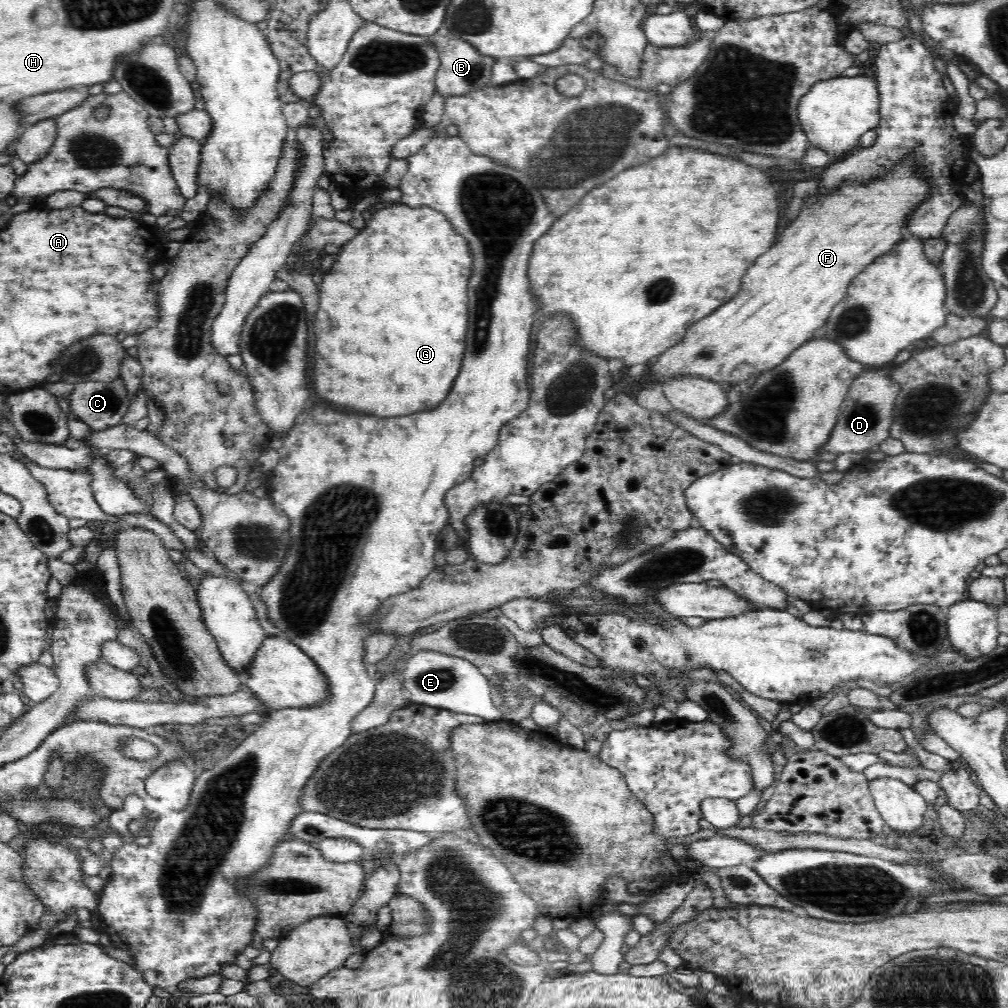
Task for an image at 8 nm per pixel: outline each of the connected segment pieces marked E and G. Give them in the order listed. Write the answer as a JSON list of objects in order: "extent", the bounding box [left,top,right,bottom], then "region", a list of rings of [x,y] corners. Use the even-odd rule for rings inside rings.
[{"extent":[403,650,506,721],"region":[[[421,650],[418,654],[409,655],[404,661],[403,688],[408,693],[413,705],[424,705],[434,708],[446,708],[462,714],[481,716],[486,721],[498,721],[506,715],[492,703],[490,680],[480,673],[478,667],[452,654],[436,650]]]},{"extent":[314,203,472,418],"region":[[[395,203],[389,208],[383,208],[372,214],[370,220],[365,223],[364,230],[358,231],[335,256],[334,268],[324,273],[323,281],[317,286],[320,298],[318,308],[318,320],[314,322],[314,334],[316,334],[316,354],[314,354],[314,388],[316,392],[330,400],[332,404],[346,406],[354,412],[364,412],[380,418],[404,416],[412,412],[434,410],[438,404],[442,404],[450,394],[450,388],[460,372],[464,348],[466,348],[466,326],[468,326],[468,280],[472,274],[472,254],[466,246],[466,240],[462,240],[460,234],[456,234],[454,228],[450,228],[450,222],[446,215],[436,212],[428,206],[422,208],[410,208],[404,203]]]}]

